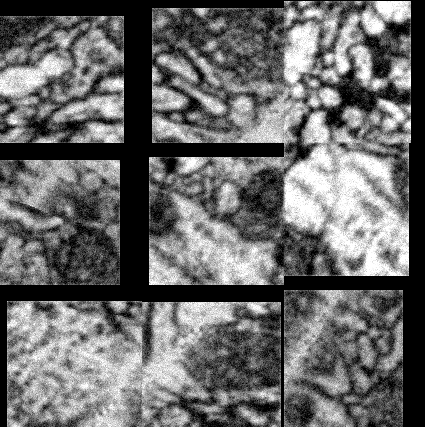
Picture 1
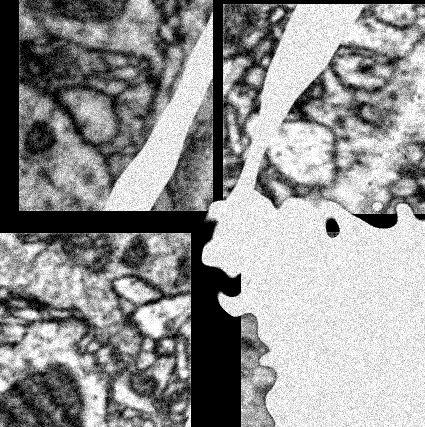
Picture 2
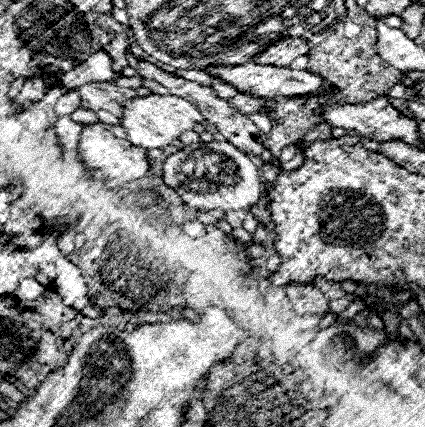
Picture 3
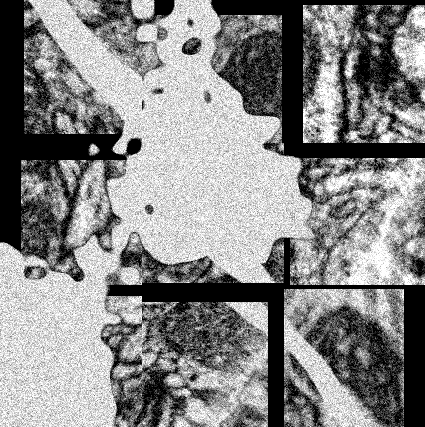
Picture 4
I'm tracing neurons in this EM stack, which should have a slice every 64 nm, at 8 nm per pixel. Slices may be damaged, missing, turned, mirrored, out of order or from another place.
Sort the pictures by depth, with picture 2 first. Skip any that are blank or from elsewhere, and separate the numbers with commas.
2, 4, 3, 1

